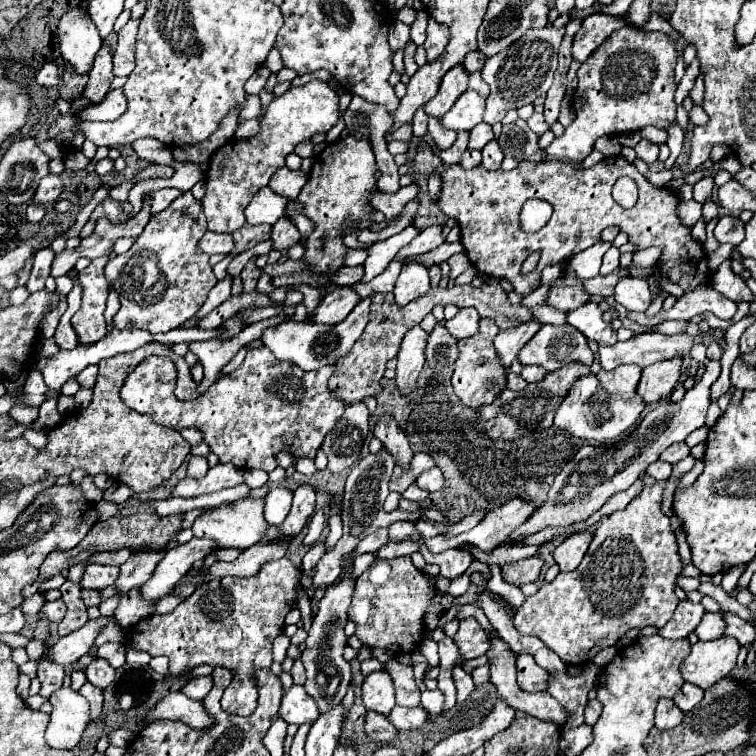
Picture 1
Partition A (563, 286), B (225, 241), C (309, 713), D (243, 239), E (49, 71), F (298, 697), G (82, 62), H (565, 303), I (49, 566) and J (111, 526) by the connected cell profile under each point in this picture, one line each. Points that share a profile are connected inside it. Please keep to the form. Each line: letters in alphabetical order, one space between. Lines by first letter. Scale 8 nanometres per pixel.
A H
B
C F
D
E
G
I J

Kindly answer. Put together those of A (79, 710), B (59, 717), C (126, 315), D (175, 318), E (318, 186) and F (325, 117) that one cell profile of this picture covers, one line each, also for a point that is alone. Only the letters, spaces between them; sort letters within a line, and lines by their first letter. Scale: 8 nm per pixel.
A B
C D
E
F

